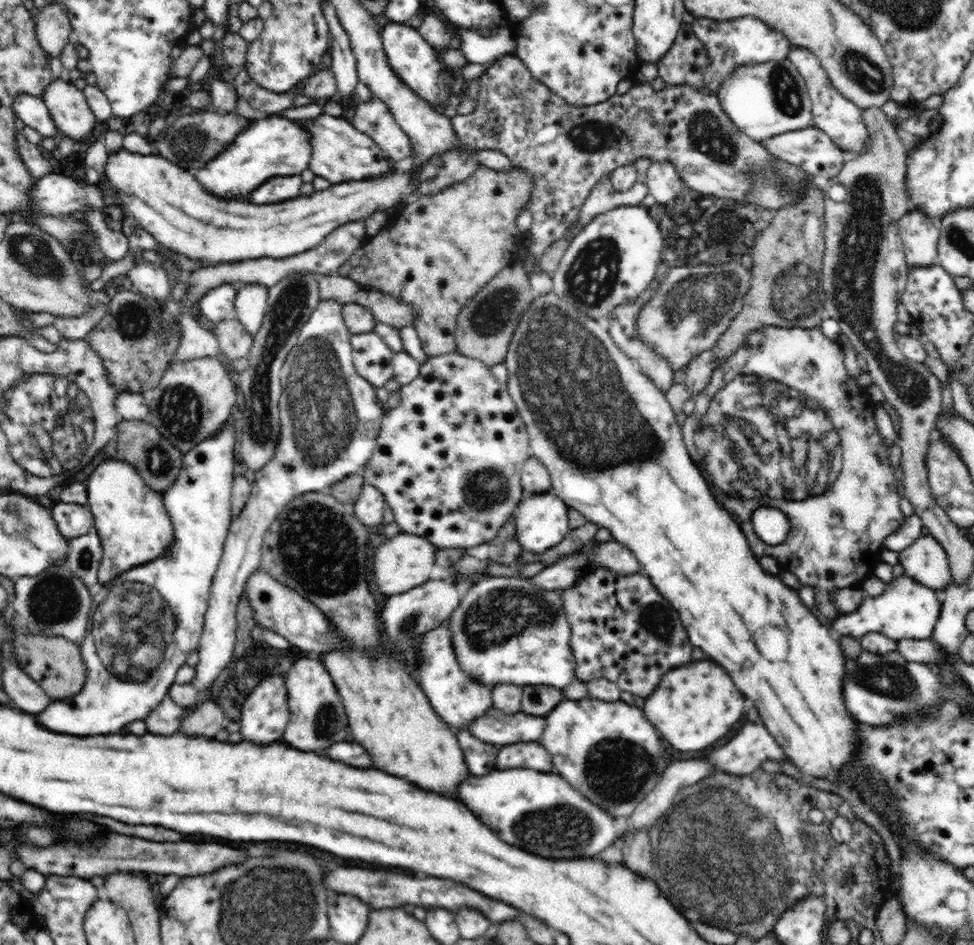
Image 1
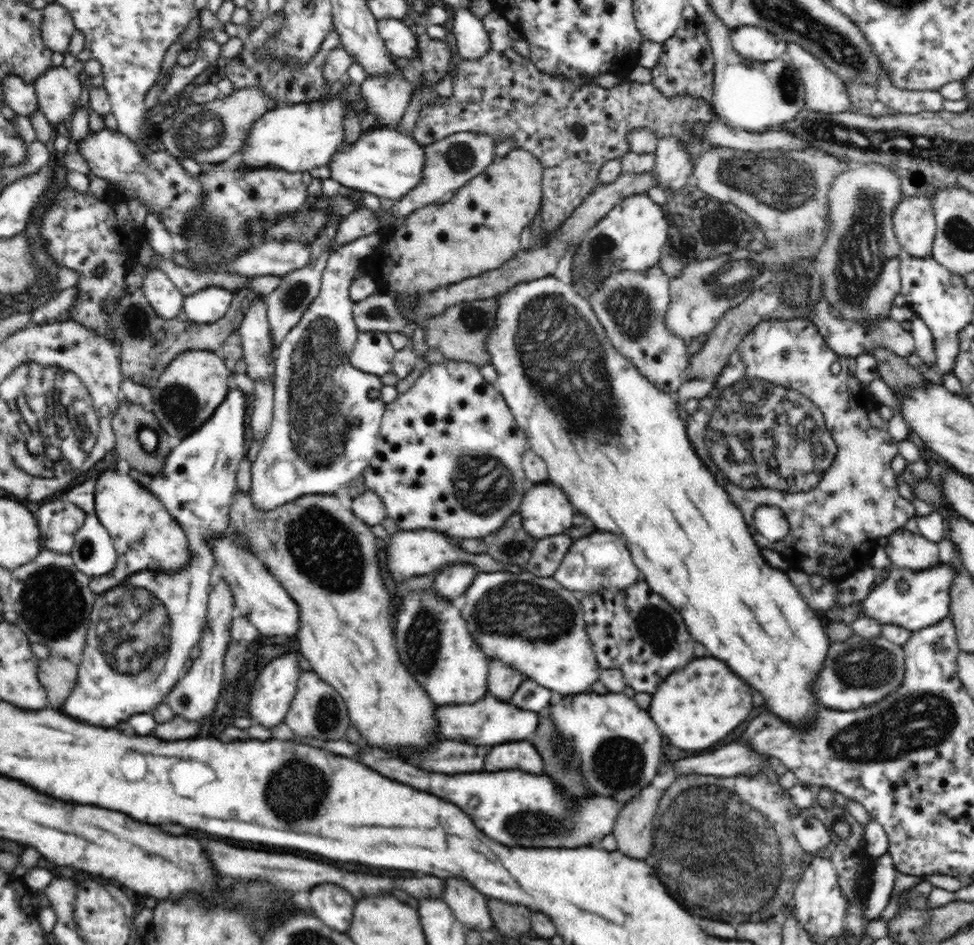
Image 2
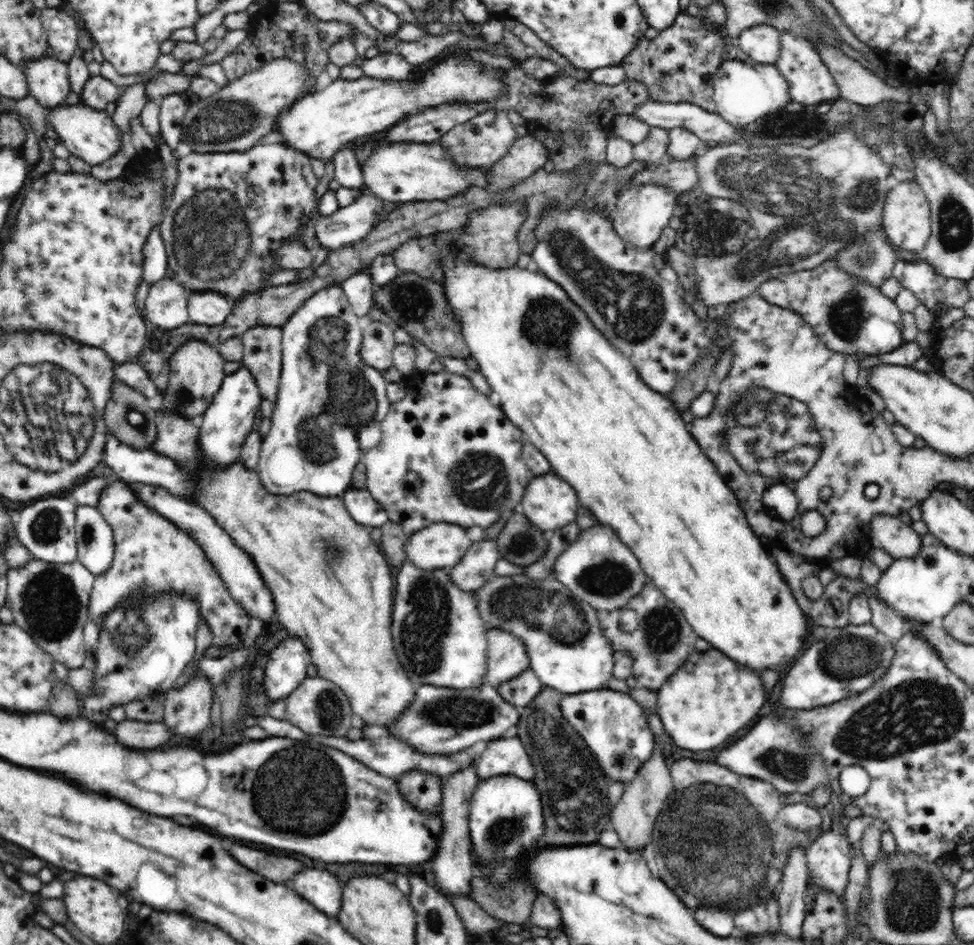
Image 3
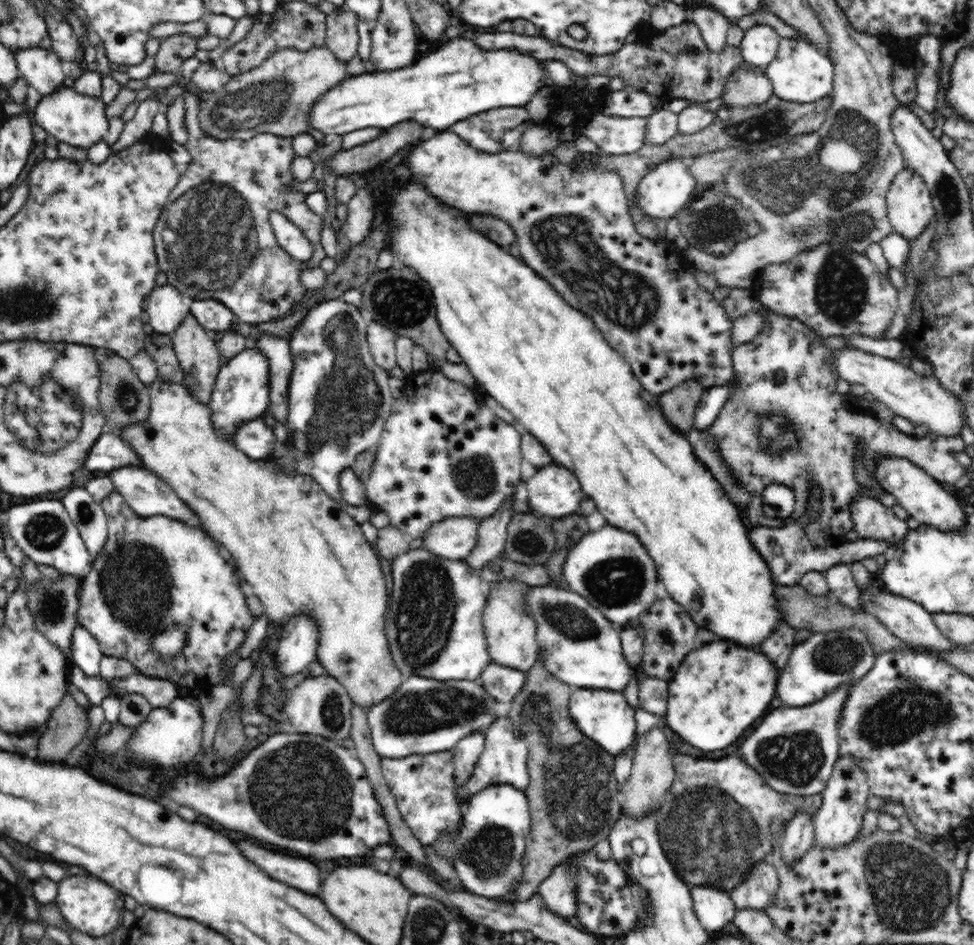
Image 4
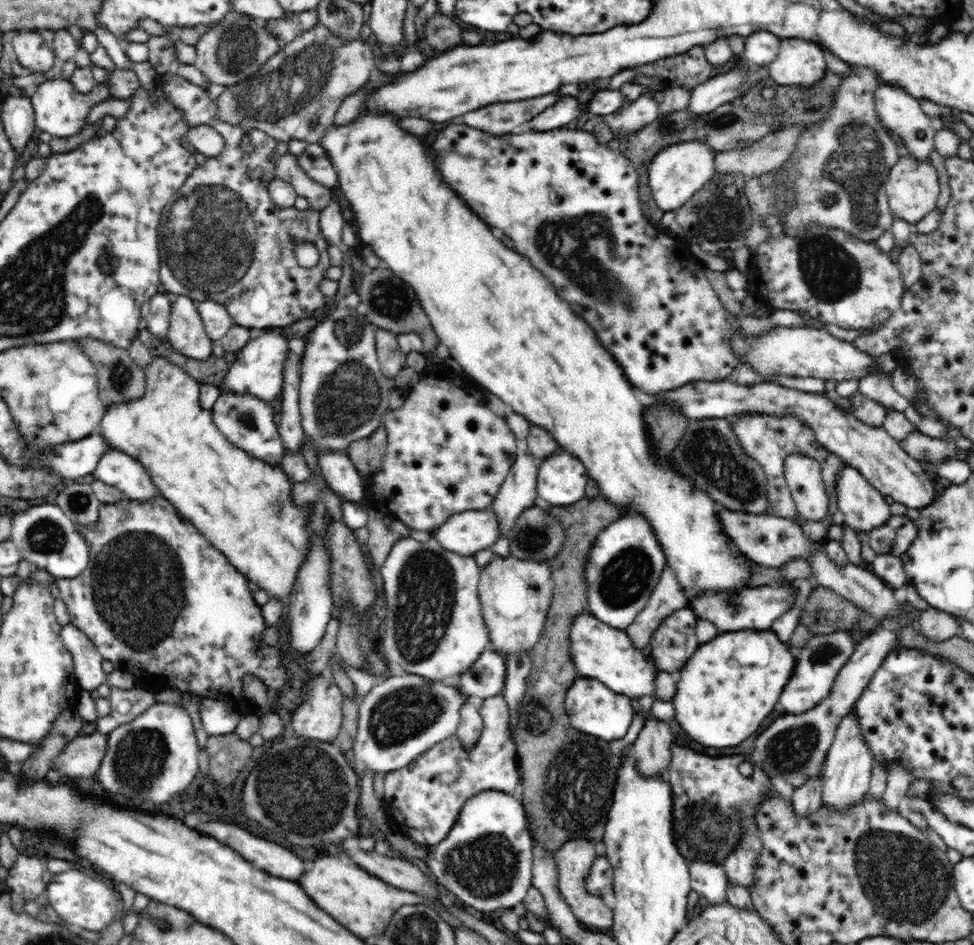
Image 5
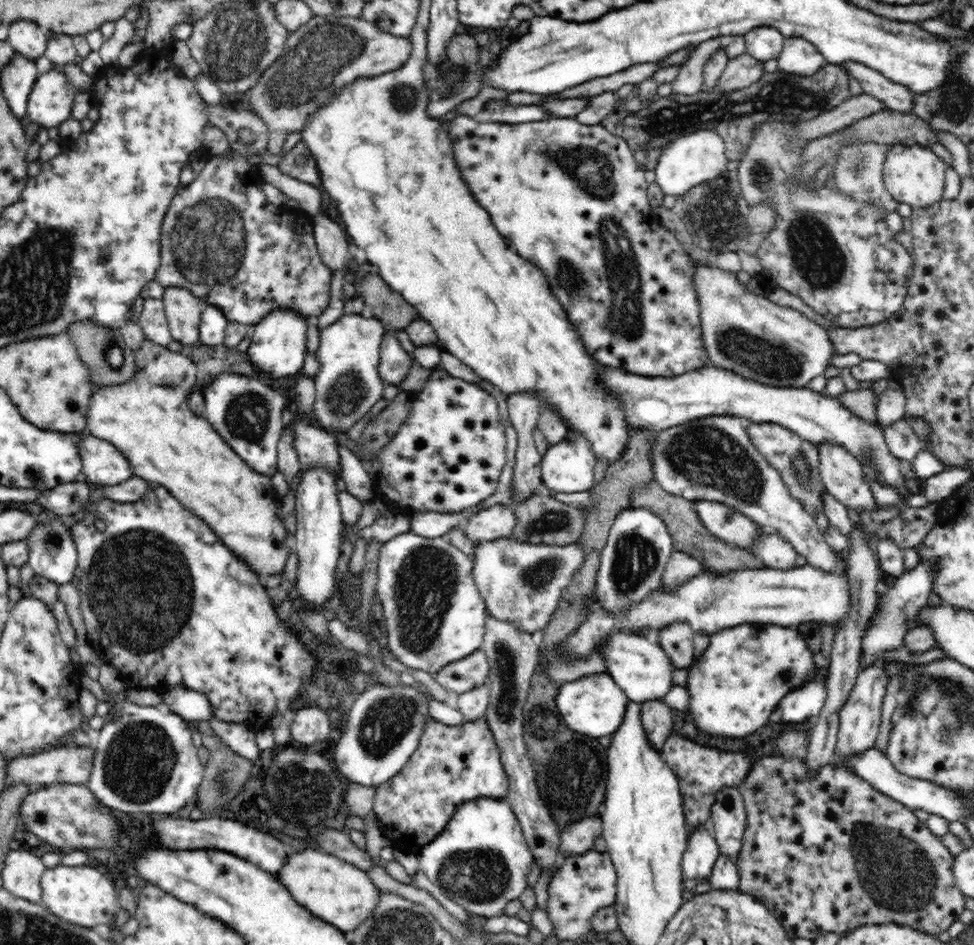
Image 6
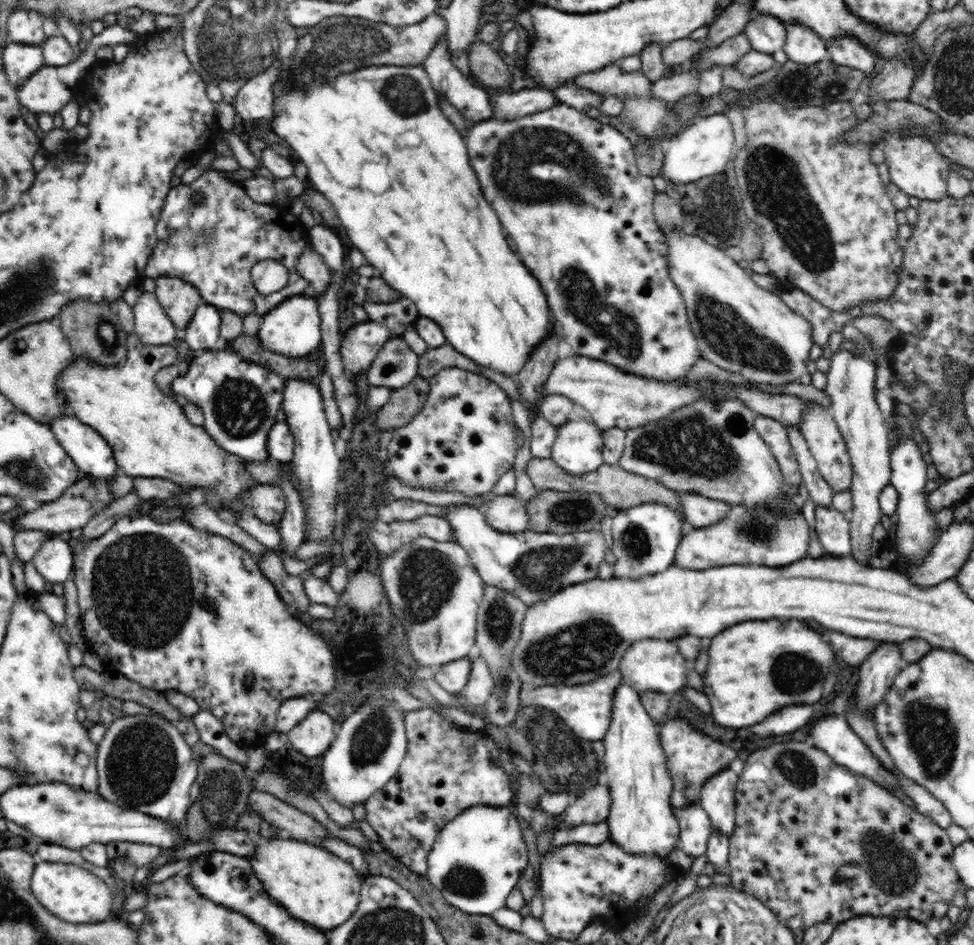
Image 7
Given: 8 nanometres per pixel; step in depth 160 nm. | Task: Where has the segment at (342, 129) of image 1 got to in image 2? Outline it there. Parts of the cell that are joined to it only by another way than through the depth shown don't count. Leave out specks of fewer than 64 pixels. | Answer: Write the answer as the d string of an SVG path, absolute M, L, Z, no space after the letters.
M380 128L364 131L352 144L344 140L327 164L331 178L342 186L390 198L394 202L420 182L424 165L424 149L412 136L406 136L397 129Z

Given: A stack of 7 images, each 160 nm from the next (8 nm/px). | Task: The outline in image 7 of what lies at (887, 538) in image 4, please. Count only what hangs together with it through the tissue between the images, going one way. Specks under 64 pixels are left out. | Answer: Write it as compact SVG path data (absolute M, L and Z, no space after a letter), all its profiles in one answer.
M807 402L806 414L800 422L800 432L806 439L808 448L817 462L818 472L835 492L844 492L851 488L852 463L847 451L847 444L844 441L834 417L824 408L813 402Z

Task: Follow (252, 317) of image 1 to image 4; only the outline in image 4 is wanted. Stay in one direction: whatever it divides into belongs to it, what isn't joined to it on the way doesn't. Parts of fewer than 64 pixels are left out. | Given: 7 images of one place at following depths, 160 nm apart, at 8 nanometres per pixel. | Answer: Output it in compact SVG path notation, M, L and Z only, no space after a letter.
M264 334L252 343L252 347L267 358L269 364L270 412L284 423L288 414L288 385L293 367L289 340L284 336Z

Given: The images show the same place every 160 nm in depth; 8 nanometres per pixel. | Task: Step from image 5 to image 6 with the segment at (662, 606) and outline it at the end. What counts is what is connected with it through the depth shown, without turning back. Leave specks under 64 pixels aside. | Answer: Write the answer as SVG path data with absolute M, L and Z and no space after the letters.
M677 550L671 555L662 573L659 586L665 592L674 592L674 588L690 582L691 578L698 576L704 570L707 570L707 568L703 566L700 560L696 560L692 555Z

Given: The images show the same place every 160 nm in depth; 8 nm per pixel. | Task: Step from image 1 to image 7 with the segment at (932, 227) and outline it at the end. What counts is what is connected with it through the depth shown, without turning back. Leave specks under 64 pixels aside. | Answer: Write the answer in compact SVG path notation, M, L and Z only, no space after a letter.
M888 134L882 140L885 163L888 165L889 180L908 196L916 196L927 203L941 203L947 198L949 161L934 149L934 144L922 136L900 137Z

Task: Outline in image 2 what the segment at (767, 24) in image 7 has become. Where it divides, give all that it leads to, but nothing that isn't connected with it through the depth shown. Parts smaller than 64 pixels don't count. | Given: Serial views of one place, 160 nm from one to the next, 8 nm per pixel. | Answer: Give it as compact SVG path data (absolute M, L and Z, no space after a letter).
M757 26L731 29L730 46L740 55L759 62L781 59L786 52L787 42L769 30Z

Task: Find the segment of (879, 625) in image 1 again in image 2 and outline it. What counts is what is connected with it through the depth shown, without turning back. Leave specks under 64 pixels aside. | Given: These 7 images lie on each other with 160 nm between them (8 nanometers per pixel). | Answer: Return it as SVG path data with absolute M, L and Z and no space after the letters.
M941 561L926 570L892 568L884 581L868 593L858 613L877 620L881 625L895 624L910 632L925 629L949 615L949 590L956 571L949 563Z

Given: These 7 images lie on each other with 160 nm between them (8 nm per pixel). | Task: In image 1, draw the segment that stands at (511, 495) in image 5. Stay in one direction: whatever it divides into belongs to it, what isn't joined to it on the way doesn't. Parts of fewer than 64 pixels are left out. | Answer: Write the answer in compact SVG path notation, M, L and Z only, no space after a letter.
M428 580L404 594L390 596L382 604L382 612L380 612L380 622L382 622L384 634L386 634L386 640L403 654L408 648L412 648L412 640L416 636L422 636L447 621L459 602L460 594L456 582L446 580Z

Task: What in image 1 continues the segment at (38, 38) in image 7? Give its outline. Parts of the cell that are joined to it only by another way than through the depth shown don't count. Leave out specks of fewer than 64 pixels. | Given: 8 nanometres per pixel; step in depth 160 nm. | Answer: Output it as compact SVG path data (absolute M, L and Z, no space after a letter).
M54 79L42 94L57 130L76 142L84 140L100 121L96 119L83 91L72 81Z

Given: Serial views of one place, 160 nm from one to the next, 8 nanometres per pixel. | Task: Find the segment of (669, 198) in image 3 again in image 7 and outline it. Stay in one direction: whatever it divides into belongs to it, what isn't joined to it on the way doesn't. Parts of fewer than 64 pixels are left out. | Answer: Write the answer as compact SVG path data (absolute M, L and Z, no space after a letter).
M712 114L702 117L700 122L684 128L672 138L668 139L664 146L664 168L661 176L670 184L688 184L696 182L704 176L714 176L722 172L726 165L732 162L735 151L735 136L731 119L724 114Z

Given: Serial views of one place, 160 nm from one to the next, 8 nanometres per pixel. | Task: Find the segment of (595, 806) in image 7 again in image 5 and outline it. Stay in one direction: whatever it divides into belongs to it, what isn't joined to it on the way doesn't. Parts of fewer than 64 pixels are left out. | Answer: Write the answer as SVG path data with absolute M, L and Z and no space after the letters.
M585 838L568 840L560 846L555 853L556 868L558 868L558 890L564 897L566 904L570 905L574 916L584 926L595 926L598 929L608 929L613 925L612 904L606 898L596 897L588 894L585 889L587 875L591 872L590 866L597 857L594 841Z

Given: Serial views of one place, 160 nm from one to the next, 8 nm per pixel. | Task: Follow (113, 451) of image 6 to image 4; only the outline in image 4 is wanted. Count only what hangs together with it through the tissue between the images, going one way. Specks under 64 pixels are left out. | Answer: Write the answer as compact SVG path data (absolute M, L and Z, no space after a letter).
M129 464L124 466L124 468L114 468L109 473L108 477L112 479L115 490L123 496L124 500L136 514L144 517L156 515L169 516L170 518L179 519L184 524L203 529L198 515L156 473L144 467L138 468L137 466L129 466Z

